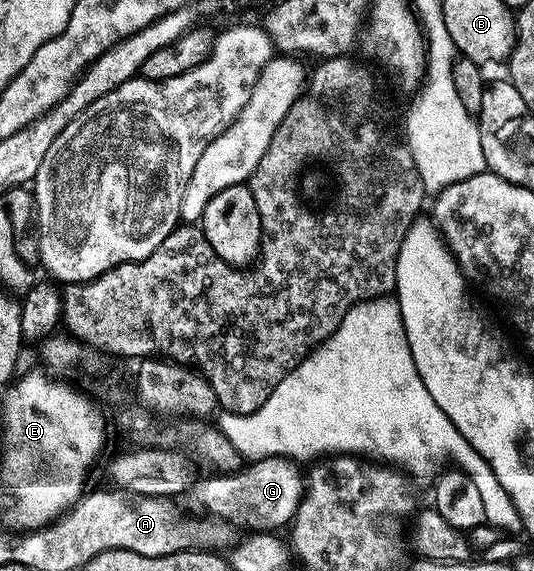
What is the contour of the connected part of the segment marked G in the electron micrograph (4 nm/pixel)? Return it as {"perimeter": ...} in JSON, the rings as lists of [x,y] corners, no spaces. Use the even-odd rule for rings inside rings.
{"perimeter":[[[265,457],[247,464],[237,473],[213,475],[207,481],[199,480],[196,493],[202,496],[203,503],[214,512],[211,514],[230,513],[239,505],[266,523],[287,526],[293,522],[304,494],[304,473],[297,468],[301,469],[291,458]]]}

